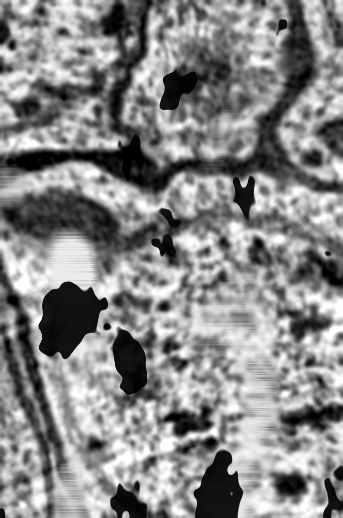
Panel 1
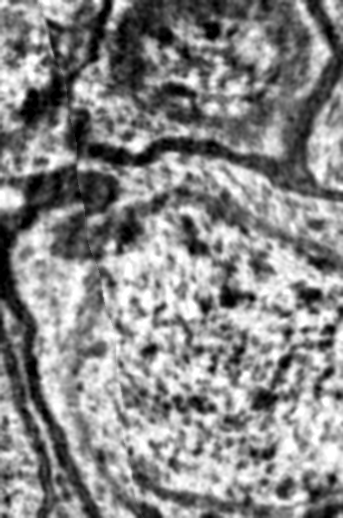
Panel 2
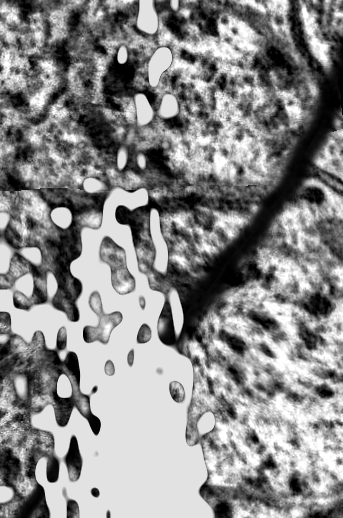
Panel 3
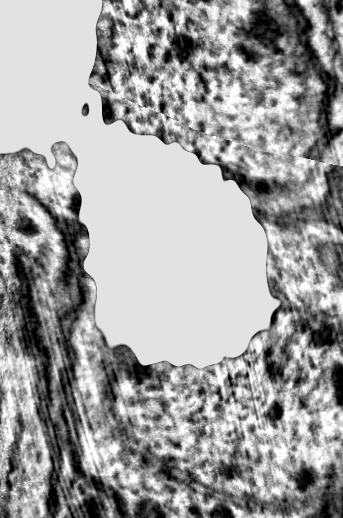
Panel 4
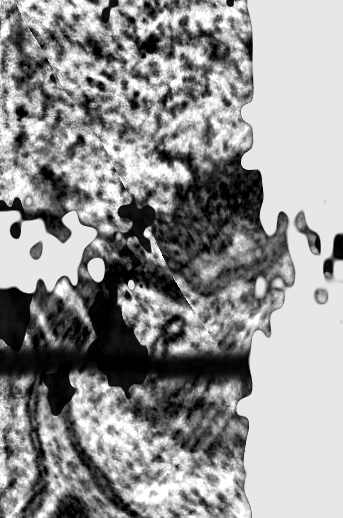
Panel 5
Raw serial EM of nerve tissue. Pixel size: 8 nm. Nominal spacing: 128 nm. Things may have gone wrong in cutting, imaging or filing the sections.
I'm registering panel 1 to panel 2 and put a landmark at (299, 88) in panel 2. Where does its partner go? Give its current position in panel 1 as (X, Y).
(287, 98)

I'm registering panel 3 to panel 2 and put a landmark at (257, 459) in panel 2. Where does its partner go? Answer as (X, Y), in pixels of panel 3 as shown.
(271, 458)

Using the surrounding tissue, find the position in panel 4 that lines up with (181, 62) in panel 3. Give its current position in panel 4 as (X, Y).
(166, 39)

